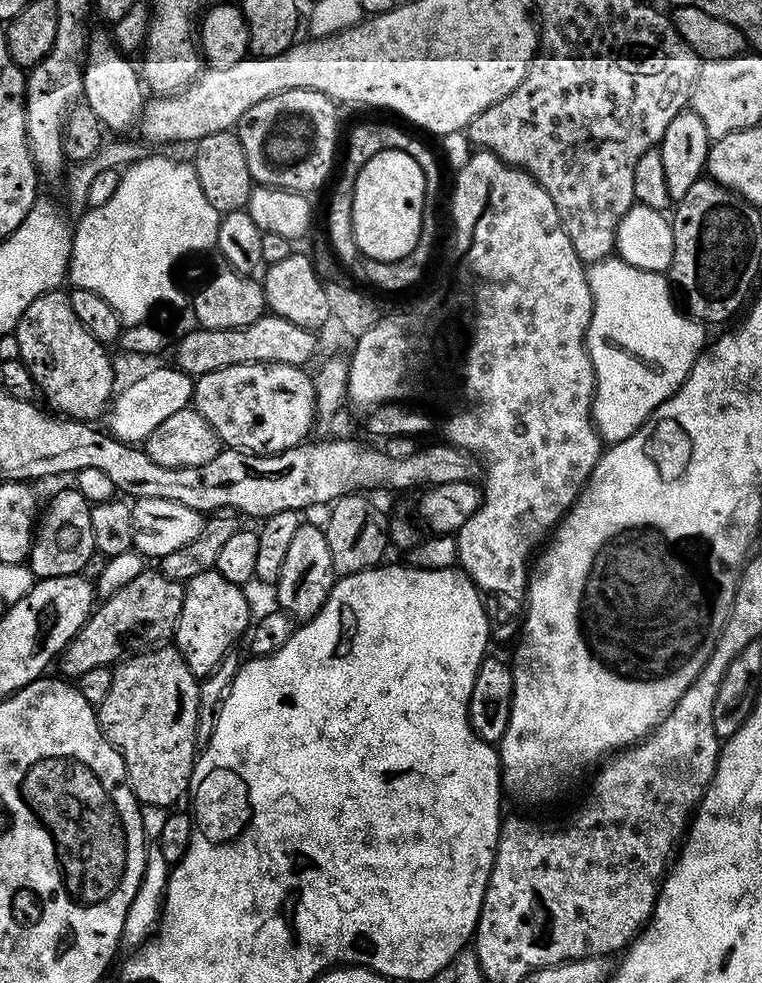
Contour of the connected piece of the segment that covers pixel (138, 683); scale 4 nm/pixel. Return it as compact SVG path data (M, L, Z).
M160 650L137 655L129 664L121 663L115 669L117 672L112 680L112 689L109 690L104 705L99 705L98 713L108 741L124 756L128 778L139 803L144 806L149 804L152 808L172 810L177 807L175 804L180 799L185 799L192 769L198 759L196 731L200 728L200 684L196 681L197 673L179 651L156 651Z

